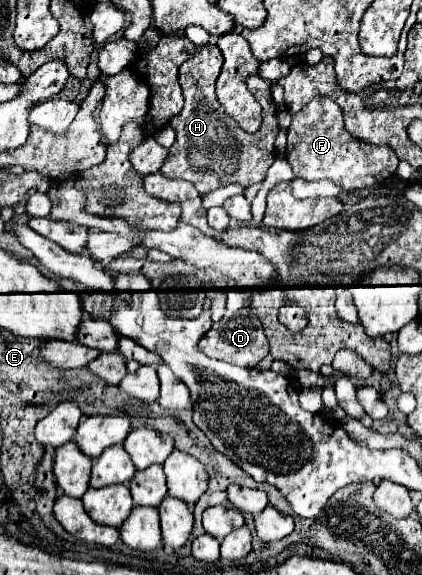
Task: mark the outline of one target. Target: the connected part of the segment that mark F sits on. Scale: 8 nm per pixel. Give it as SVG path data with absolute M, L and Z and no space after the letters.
M326 95L314 97L302 111L294 113L288 129L286 159L292 165L296 177L304 181L330 179L342 189L366 189L386 183L398 167L398 157L390 147L364 143L354 139L344 129L342 109Z

